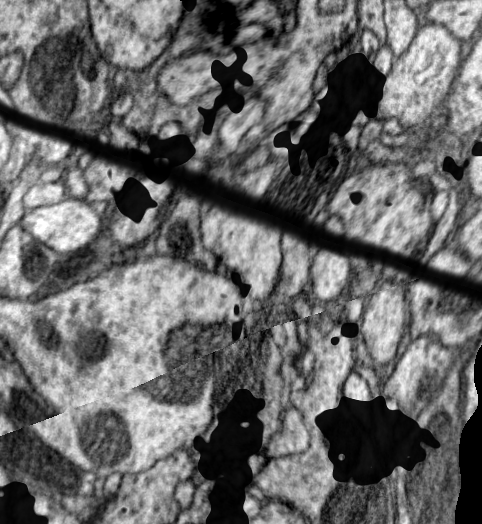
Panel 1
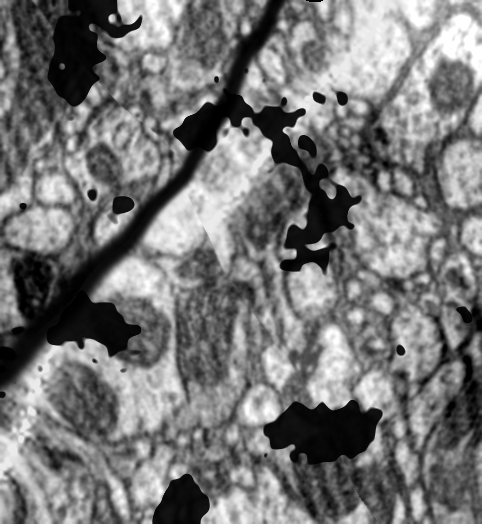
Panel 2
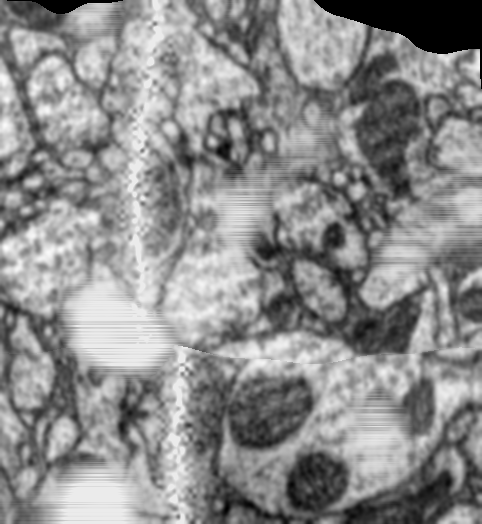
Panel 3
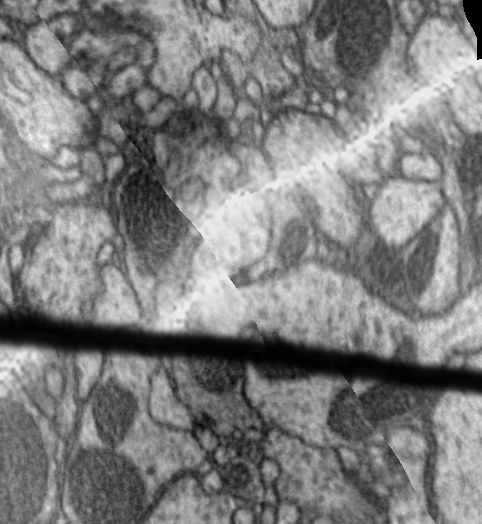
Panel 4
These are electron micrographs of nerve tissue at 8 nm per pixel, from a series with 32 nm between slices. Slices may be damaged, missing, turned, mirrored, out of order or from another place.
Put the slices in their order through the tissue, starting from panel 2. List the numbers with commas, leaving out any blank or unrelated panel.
2, 3, 4, 1

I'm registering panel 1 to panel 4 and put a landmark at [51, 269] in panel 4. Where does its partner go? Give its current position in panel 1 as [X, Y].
[395, 224]

